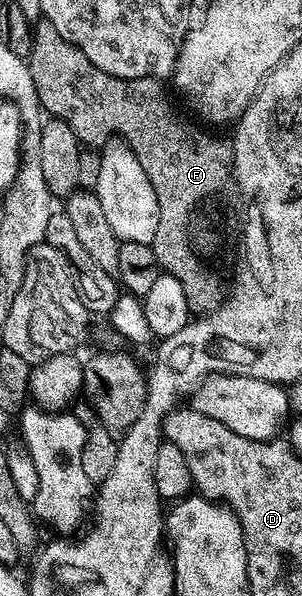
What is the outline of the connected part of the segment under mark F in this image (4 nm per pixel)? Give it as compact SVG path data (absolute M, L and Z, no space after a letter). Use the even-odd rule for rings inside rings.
M46 20L34 23L29 65L40 107L50 117L69 124L84 147L106 147L116 134L119 137L116 139L122 140L137 156L141 168L145 168L145 176L149 176L149 184L153 184L153 192L157 192L159 215L151 247L159 261L160 271L176 278L181 288L185 288L185 300L192 312L210 312L222 307L229 297L227 277L231 274L235 250L237 254L241 242L241 191L235 178L234 141L230 137L218 138L210 134L207 131L210 129L194 117L186 118L175 107L172 91L167 91L160 79L118 78L109 76L109 72L101 72L85 52L65 40L65 36L61 36L61 32Z

